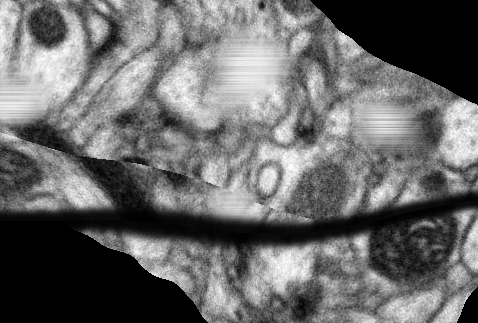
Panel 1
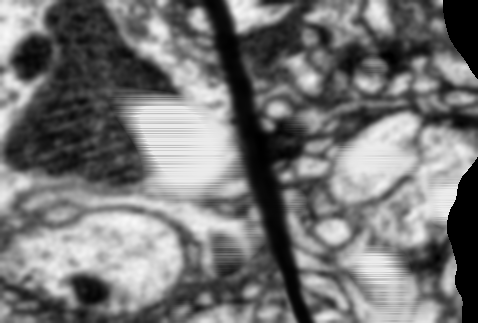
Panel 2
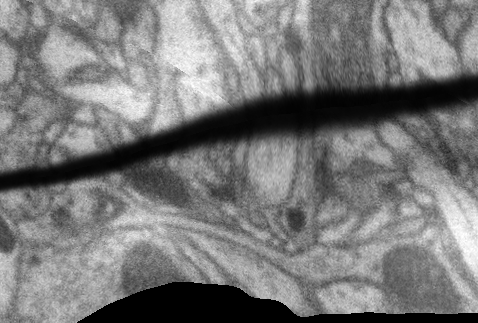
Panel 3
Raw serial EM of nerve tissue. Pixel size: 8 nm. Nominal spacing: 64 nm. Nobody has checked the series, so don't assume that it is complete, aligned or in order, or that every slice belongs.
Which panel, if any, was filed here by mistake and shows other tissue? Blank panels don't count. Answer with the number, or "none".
2

